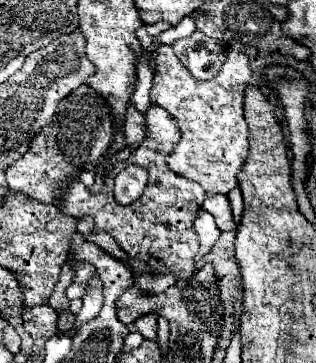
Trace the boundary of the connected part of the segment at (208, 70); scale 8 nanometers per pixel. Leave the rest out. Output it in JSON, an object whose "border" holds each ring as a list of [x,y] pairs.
{"border":[[[194,32],[188,38],[182,38],[172,44],[180,62],[190,70],[190,74],[198,80],[212,80],[226,60],[226,44],[220,40],[212,40],[202,32]]]}

